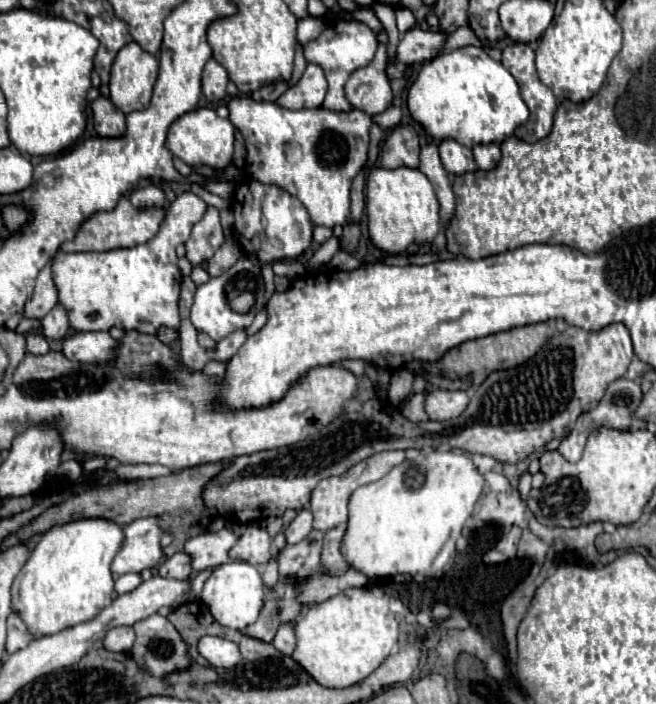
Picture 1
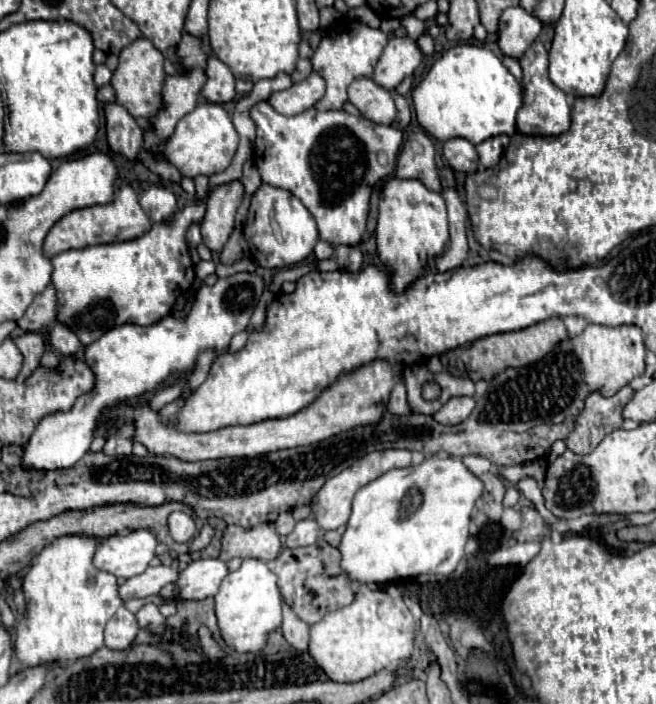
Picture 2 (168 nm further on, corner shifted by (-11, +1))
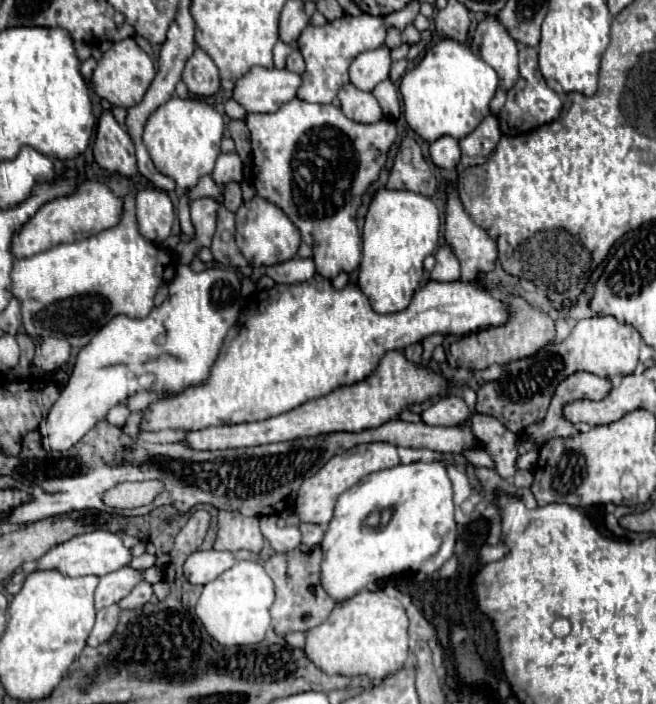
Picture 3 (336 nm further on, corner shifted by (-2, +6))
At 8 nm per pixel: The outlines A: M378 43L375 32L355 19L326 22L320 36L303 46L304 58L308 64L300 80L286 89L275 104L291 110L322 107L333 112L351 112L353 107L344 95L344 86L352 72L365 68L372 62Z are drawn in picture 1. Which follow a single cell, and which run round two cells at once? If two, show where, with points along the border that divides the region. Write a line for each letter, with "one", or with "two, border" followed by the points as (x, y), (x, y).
A: two, border (308, 63), (315, 63), (323, 72), (327, 82), (327, 90), (321, 106)

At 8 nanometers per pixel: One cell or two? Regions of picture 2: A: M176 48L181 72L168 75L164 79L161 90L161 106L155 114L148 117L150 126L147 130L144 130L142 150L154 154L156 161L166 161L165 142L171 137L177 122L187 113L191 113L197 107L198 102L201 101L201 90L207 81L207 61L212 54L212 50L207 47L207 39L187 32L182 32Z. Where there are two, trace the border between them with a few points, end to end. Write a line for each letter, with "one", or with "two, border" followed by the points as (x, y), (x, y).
A: one

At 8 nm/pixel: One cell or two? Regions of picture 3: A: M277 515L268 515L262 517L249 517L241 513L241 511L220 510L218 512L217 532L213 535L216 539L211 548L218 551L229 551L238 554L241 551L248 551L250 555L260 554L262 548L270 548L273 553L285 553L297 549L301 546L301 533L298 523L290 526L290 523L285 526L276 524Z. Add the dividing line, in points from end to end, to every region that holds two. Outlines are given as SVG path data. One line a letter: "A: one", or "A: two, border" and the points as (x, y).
A: two, border (259, 517), (259, 530), (267, 545)

